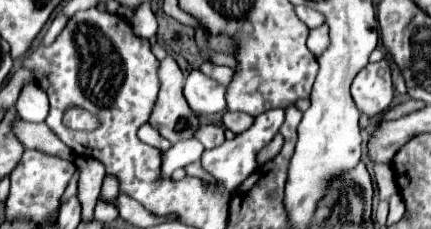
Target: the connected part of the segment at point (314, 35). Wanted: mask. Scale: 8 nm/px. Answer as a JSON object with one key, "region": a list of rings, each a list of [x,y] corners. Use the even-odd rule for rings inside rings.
{"region":[[[318,26],[314,30],[310,30],[310,36],[308,36],[308,50],[314,54],[314,56],[320,56],[330,44],[330,36],[328,36],[328,26]]]}

